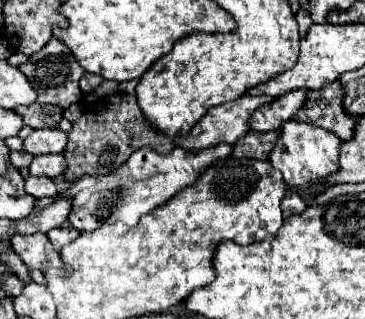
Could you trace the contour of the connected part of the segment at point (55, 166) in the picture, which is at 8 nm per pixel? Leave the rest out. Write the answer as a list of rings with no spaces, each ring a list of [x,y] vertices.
[[[52,154],[52,156],[36,156],[30,164],[30,174],[32,176],[62,176],[66,172],[66,158],[62,154]]]

